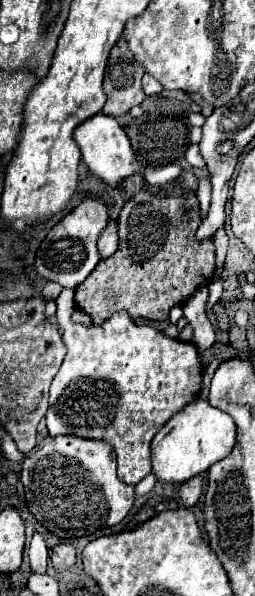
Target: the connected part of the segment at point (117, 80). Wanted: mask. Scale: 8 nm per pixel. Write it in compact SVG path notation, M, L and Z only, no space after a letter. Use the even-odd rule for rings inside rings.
M121 38L109 54L103 90L107 94L107 102L103 106L103 112L107 116L121 116L127 114L133 106L141 104L145 100L145 94L141 90L141 78L145 70L133 60L127 42Z

